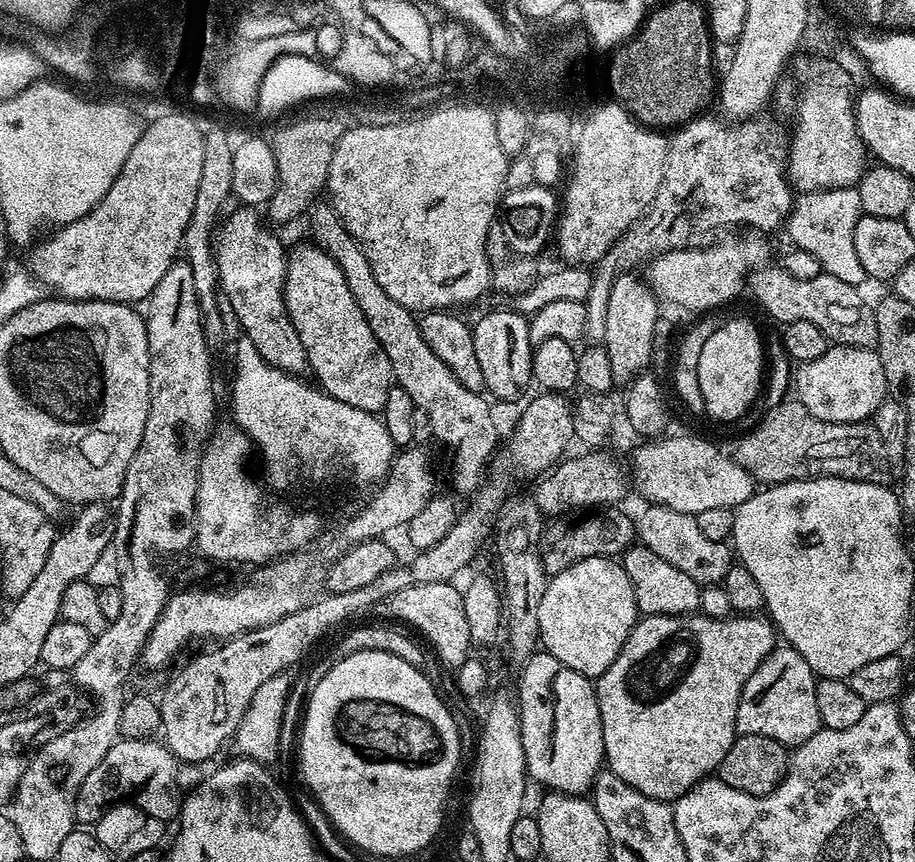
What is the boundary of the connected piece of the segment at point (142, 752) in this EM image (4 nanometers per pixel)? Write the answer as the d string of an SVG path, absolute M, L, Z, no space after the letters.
M117 739L116 744L110 746L106 758L102 758L102 762L98 762L98 766L94 766L94 770L90 770L90 774L86 774L86 782L82 782L80 792L76 796L77 821L84 826L95 825L106 809L111 808L121 798L127 797L124 796L127 792L132 792L135 788L144 788L147 784L146 811L148 815L156 822L160 822L160 820L175 821L179 817L182 803L180 772L176 767L178 767L176 757L173 756L168 745L159 739Z

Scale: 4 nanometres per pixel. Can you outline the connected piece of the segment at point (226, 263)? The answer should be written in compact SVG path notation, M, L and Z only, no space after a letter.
M240 206L237 212L229 211L227 213L226 219L223 221L222 227L219 229L218 232L218 239L215 241L214 244L214 255L216 257L216 269L218 270L218 274L220 275L220 283L219 287L222 289L223 295L226 297L228 295L228 300L232 303L232 312L236 315L236 320L240 323L240 328L243 335L246 337L247 340L251 342L256 347L257 354L262 357L263 360L267 362L270 366L274 366L278 370L282 370L283 372L289 372L291 376L299 376L303 377L305 373L309 371L308 366L308 355L306 354L306 350L302 346L302 338L298 338L298 334L292 328L292 323L290 322L290 318L288 317L288 311L286 310L286 302L284 301L284 277L288 274L288 259L286 257L286 248L284 252L284 248L280 245L280 240L278 237L275 236L273 229L269 227L267 223L262 219L261 213L260 216L255 207L252 206Z

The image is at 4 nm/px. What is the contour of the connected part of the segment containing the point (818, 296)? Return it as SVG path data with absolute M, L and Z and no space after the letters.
M782 266L764 268L755 273L750 284L752 296L777 320L780 326L805 320L818 330L822 330L824 337L832 344L845 344L859 348L872 348L878 338L878 329L875 325L874 308L864 301L863 291L859 287L842 282L830 273L821 271L818 278L794 278Z

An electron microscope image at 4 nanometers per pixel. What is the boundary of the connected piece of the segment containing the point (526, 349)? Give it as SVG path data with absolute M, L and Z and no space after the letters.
M505 310L505 312L488 312L477 324L471 325L474 355L478 357L478 366L482 366L484 387L489 397L516 400L523 394L524 387L533 383L534 345L530 342L528 321L529 317L525 313Z

